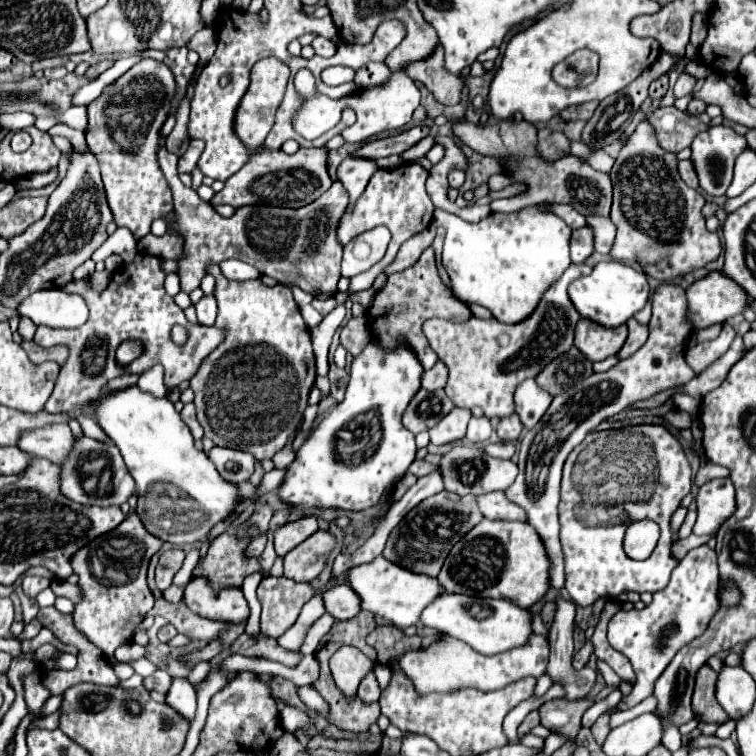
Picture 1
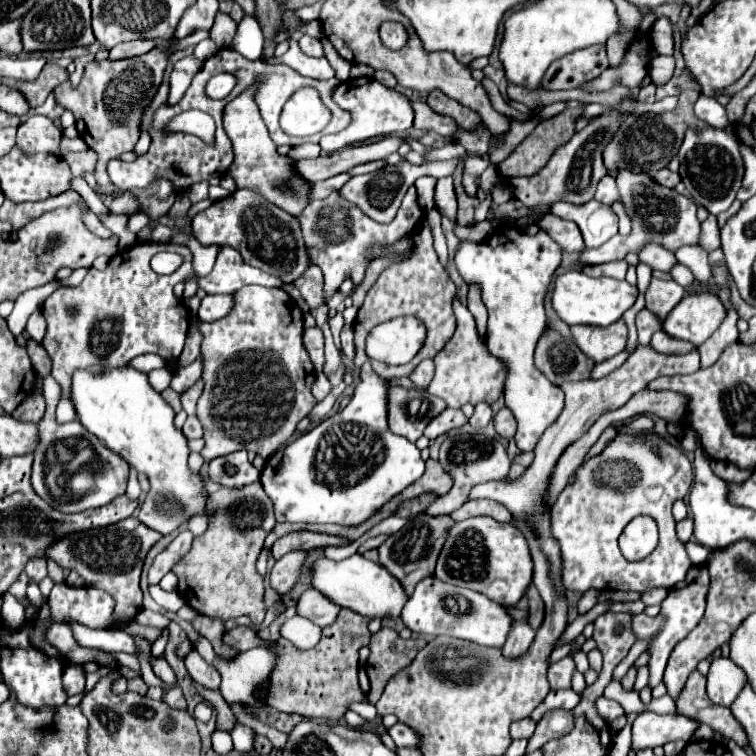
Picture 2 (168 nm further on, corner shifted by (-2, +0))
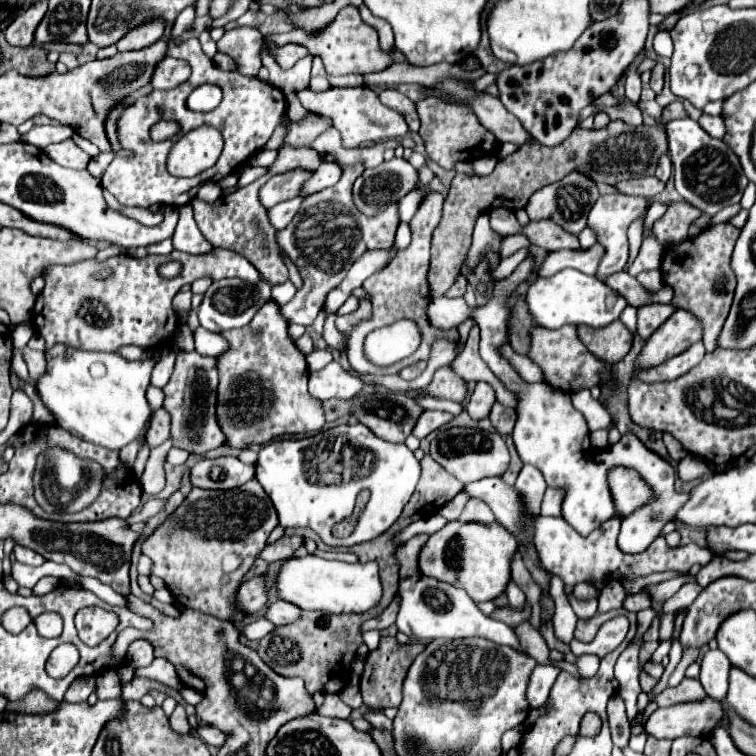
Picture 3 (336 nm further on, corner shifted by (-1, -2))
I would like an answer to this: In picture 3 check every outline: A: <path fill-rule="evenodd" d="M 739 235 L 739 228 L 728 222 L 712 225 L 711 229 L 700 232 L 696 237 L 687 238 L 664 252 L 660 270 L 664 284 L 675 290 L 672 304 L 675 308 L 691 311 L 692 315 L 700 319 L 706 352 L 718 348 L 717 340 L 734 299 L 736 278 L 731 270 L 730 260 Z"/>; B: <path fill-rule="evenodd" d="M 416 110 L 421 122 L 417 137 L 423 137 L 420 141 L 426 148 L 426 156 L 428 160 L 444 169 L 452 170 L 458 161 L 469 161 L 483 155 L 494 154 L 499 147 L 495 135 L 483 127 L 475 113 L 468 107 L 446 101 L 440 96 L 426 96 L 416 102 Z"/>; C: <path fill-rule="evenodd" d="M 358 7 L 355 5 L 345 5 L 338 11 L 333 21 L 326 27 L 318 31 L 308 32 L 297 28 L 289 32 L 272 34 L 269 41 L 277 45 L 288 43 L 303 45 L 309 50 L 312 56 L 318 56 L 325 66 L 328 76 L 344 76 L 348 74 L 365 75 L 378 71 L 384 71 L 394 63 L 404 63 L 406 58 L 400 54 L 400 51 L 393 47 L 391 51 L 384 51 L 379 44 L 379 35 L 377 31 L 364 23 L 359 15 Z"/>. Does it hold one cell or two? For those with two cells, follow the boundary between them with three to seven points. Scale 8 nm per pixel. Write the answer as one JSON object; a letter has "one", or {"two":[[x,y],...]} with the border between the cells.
{"A":"one","B":"one","C":"one"}

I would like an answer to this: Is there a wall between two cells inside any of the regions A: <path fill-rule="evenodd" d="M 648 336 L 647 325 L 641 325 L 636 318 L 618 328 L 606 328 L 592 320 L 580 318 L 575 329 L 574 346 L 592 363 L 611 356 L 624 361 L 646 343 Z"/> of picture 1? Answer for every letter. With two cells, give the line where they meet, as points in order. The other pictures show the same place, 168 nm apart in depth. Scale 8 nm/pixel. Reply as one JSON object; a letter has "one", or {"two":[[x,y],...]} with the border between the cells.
{"A":{"two":[[627,324],[627,334],[623,344],[617,351],[617,355]]}}

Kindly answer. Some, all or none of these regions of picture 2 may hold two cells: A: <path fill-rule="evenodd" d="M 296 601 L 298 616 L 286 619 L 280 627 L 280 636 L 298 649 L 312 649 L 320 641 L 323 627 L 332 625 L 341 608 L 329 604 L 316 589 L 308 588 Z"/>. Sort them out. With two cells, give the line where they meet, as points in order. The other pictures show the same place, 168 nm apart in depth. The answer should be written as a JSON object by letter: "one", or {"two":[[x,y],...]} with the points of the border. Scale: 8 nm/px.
{"A":{"two":[[298,616],[308,619],[321,628]]}}

